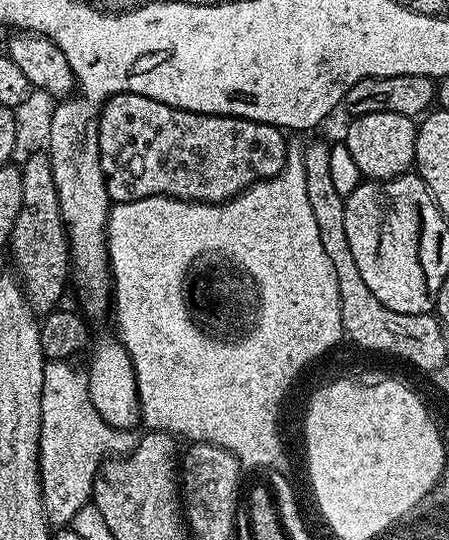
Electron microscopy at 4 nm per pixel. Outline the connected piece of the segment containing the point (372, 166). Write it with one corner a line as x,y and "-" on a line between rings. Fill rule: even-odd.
382,111
374,115
352,117
349,122
348,134
342,137
342,144
350,151
354,163
358,163
361,178
389,181
409,172
415,166
418,125
413,118

